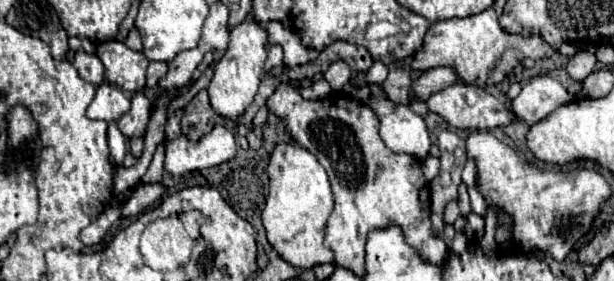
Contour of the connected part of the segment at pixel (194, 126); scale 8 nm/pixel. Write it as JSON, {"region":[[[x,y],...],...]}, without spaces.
{"region":[[[202,89],[184,109],[184,115],[182,115],[182,133],[190,139],[190,141],[200,141],[204,135],[208,135],[216,125],[222,125],[222,127],[228,127],[228,129],[234,129],[236,125],[242,123],[242,117],[238,119],[228,119],[228,117],[222,117],[218,115],[212,105],[210,105],[210,99],[208,99],[208,93],[206,89]]]}

